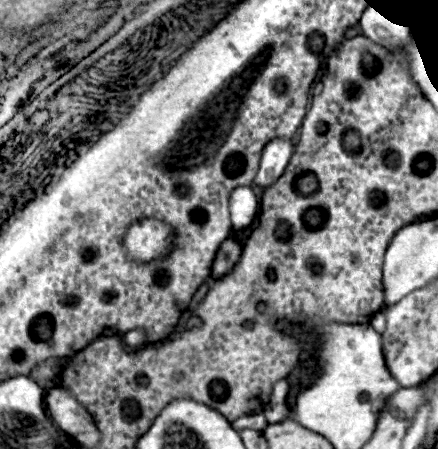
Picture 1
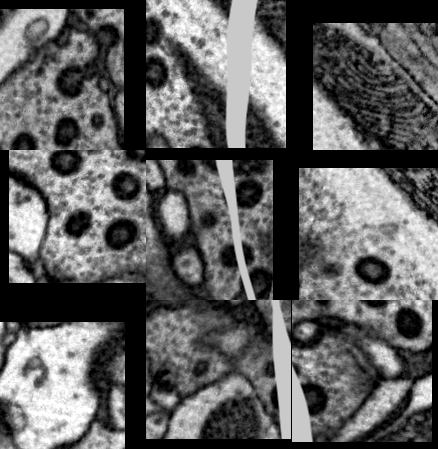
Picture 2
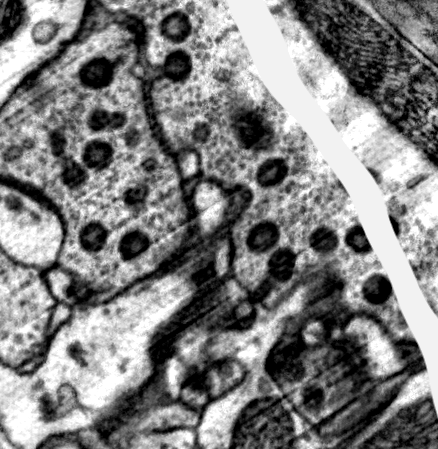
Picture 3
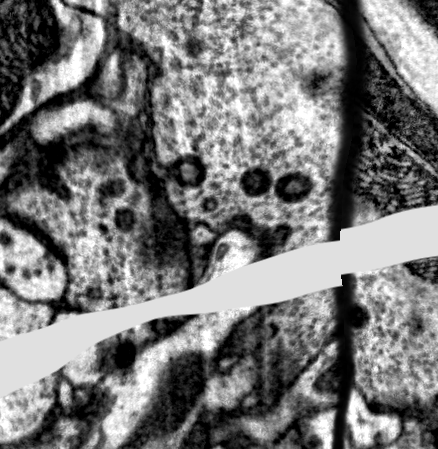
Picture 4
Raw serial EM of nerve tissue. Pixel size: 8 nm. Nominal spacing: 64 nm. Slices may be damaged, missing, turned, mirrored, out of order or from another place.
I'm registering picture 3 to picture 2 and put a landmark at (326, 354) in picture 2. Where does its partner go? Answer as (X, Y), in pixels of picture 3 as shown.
(327, 351)

